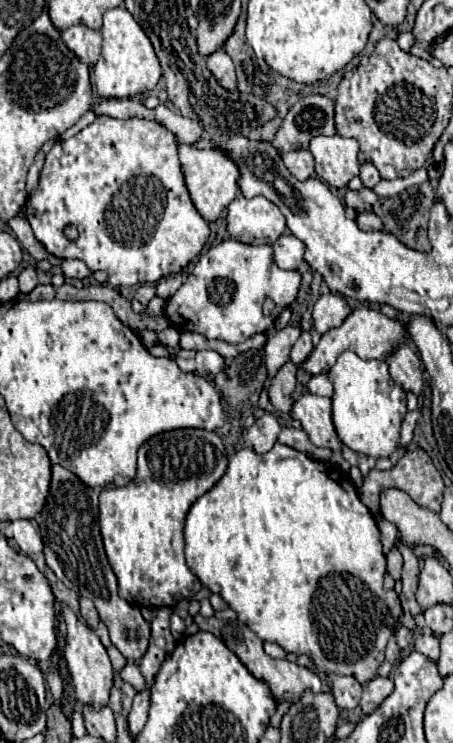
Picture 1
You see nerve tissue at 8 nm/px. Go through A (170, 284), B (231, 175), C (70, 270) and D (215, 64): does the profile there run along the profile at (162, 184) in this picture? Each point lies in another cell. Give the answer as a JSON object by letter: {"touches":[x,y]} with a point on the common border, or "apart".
{"A":{"touches":[170,274]},"B":{"touches":[188,188]},"C":{"touches":[82,261]},"D":"apart"}

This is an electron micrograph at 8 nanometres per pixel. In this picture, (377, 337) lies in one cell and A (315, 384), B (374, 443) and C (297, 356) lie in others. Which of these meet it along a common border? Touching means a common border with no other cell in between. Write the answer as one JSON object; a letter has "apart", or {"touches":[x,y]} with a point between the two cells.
{"A":{"touches":[319,375]},"B":{"touches":[356,355]},"C":{"touches":[307,357]}}

